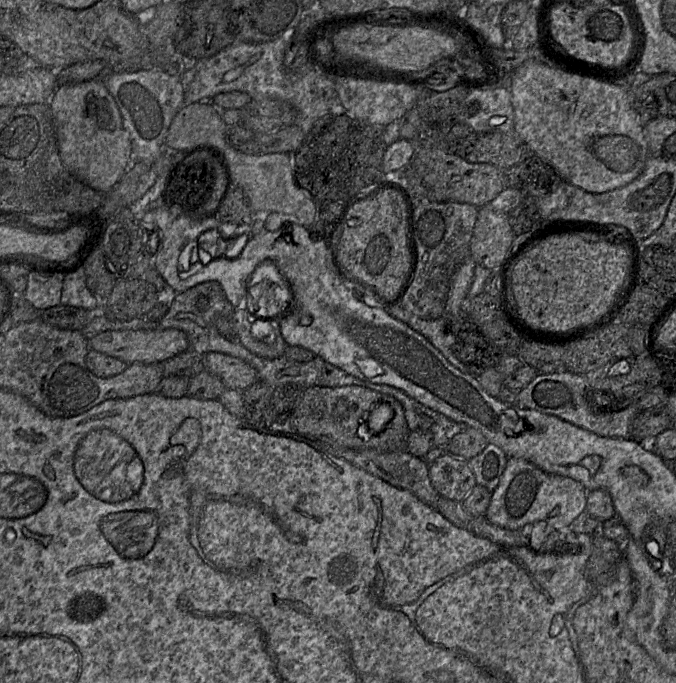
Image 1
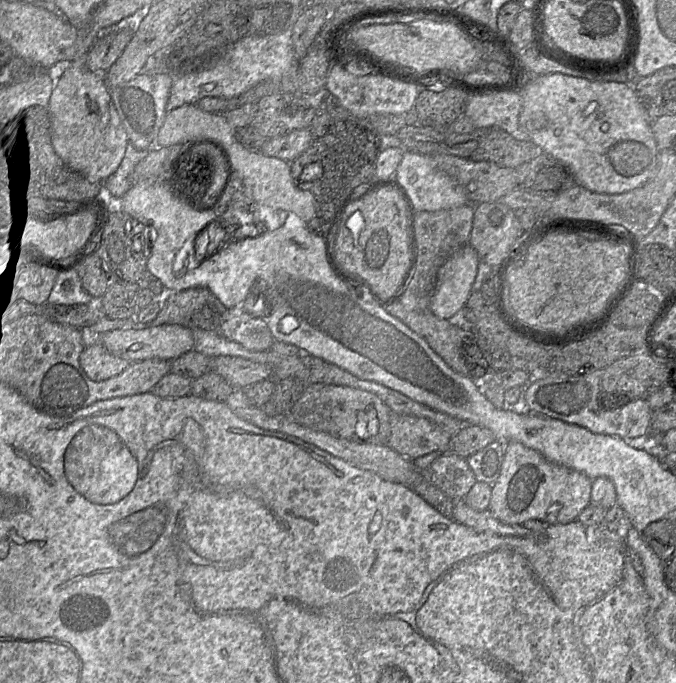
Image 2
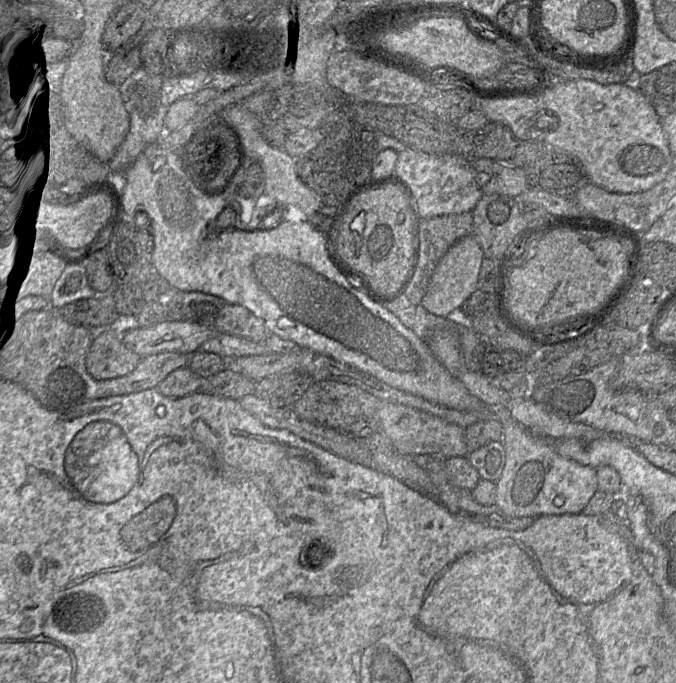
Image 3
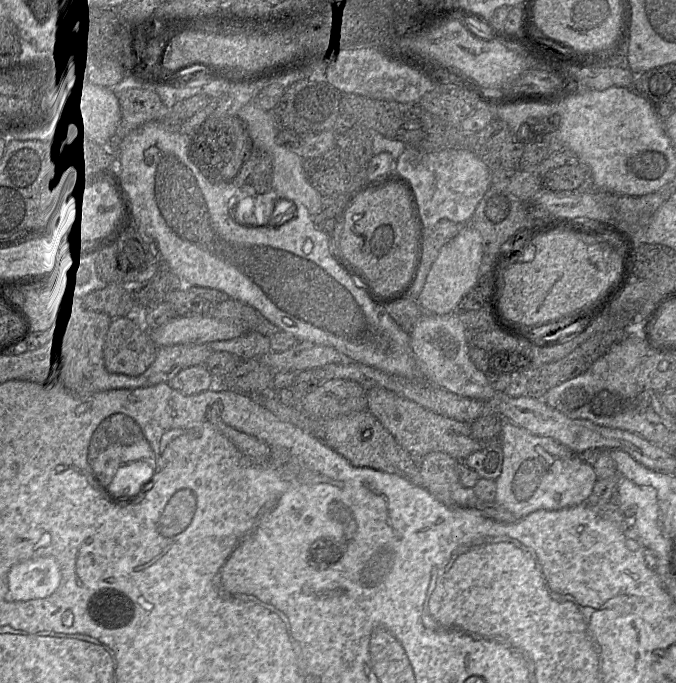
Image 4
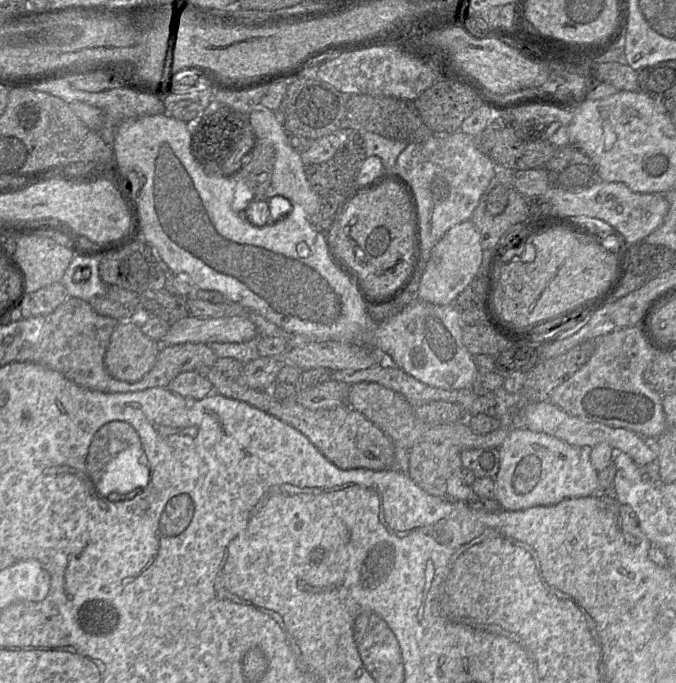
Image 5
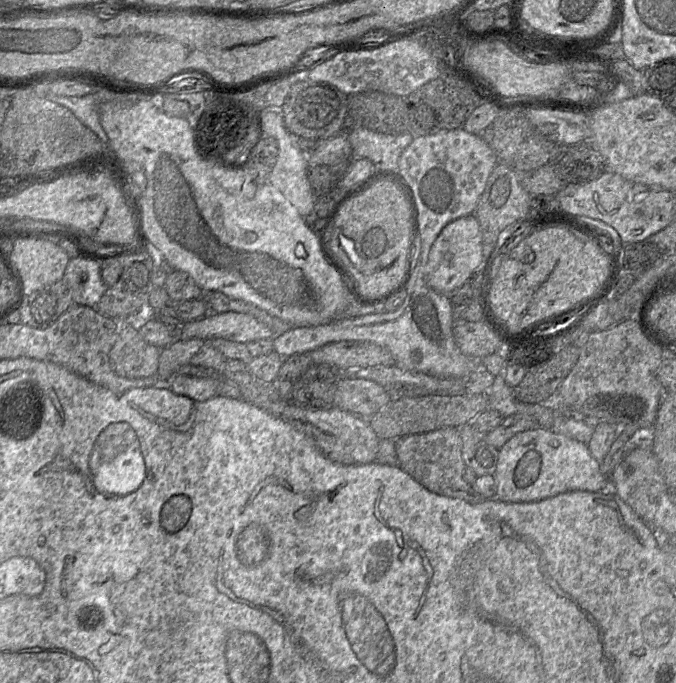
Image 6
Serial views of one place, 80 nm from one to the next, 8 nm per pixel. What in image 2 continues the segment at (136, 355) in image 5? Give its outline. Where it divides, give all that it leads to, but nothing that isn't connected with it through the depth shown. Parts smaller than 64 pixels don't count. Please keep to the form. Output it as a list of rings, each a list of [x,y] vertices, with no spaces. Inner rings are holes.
[[[101,343],[89,345],[80,355],[80,364],[87,376],[101,382],[123,373],[131,363],[112,355]]]

